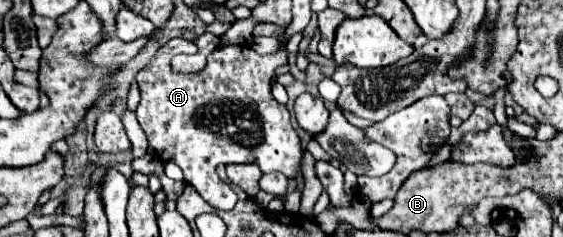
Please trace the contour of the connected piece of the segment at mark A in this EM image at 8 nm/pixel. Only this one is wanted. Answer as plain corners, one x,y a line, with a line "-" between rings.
172,39
166,43
154,59
136,75
136,83
142,93
142,101
138,105
138,123
144,129
150,147
158,157
168,163
176,163
184,171
184,181
192,185
202,199
206,199
216,209
232,209
236,205
236,199
216,199
208,197
208,193
216,191
216,165
218,163
256,163
264,173
280,171
288,179
302,177
300,161
302,161
302,145
300,137
294,131
290,123
290,113
286,105
280,105
272,97
272,77
274,69
284,65
288,61
286,51
278,51
272,55
258,55
250,47
242,45
230,45
222,47
210,53
208,65
202,73
196,75
182,75
174,73
170,69
170,61
176,53
180,53
180,47
186,47
184,39

